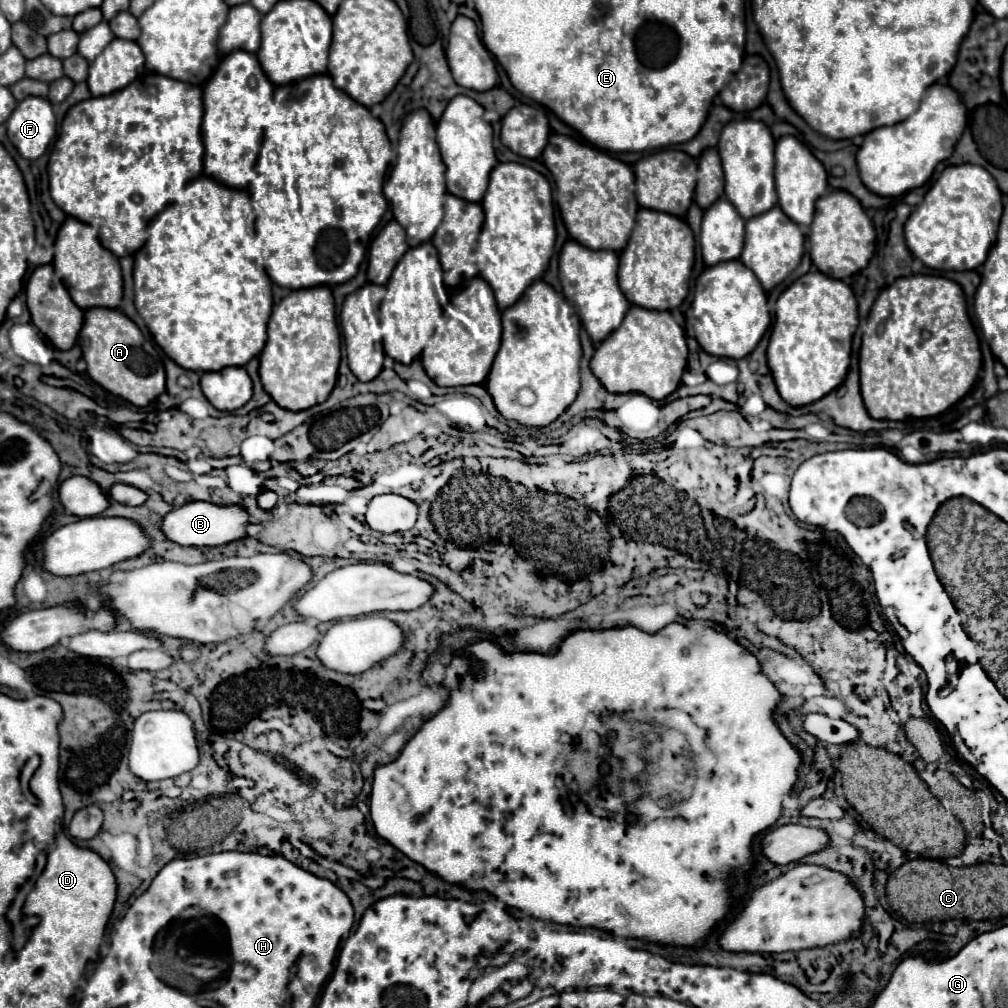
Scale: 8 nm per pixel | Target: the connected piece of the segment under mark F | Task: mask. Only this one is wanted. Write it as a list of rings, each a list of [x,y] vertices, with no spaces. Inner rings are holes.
[[[27,97],[11,113],[7,137],[25,159],[39,159],[57,133],[51,103],[43,97]]]

